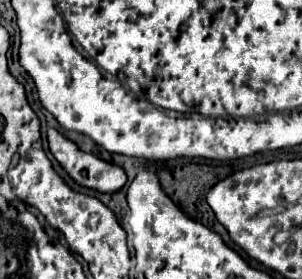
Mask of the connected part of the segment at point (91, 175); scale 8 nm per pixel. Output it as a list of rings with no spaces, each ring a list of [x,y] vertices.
[[[54,128],[48,130],[48,146],[62,168],[86,188],[98,192],[116,192],[126,184],[126,172],[120,166],[82,152],[72,140],[64,138]]]

